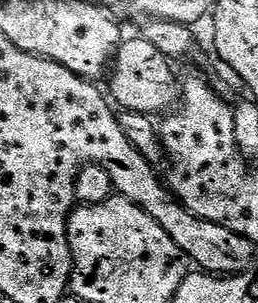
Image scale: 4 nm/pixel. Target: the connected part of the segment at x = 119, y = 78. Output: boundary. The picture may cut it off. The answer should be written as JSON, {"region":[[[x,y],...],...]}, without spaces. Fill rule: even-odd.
{"region":[[[136,35],[129,41],[128,38],[121,40],[120,47],[116,50],[114,68],[110,73],[110,78],[112,77],[111,100],[117,106],[120,104],[121,110],[129,109],[149,115],[157,115],[156,113],[160,112],[163,114],[171,110],[178,97],[178,85],[175,75],[172,74],[172,65],[170,58],[162,55],[158,47],[146,43],[143,35]]]}

